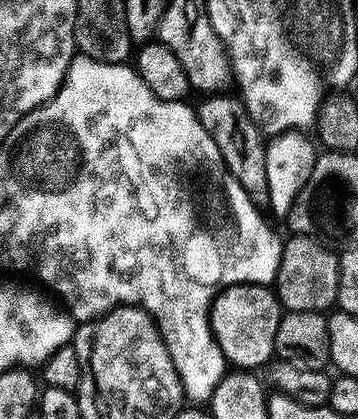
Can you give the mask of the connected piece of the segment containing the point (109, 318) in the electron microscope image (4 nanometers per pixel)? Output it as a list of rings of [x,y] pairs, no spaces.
[[[121,306],[112,309],[110,312],[104,313],[103,316],[96,317],[95,320],[85,320],[75,329],[74,335],[70,341],[74,346],[74,350],[78,354],[78,366],[80,367],[80,385],[92,386],[92,388],[78,388],[78,392],[86,392],[86,394],[78,394],[80,402],[92,402],[90,396],[94,396],[94,384],[92,380],[98,378],[120,378],[120,376],[128,376],[132,378],[136,376],[153,375],[157,373],[157,369],[161,368],[169,374],[175,373],[176,367],[172,361],[172,356],[168,353],[168,345],[163,336],[160,335],[160,328],[156,325],[152,315],[146,309],[139,306]]]

